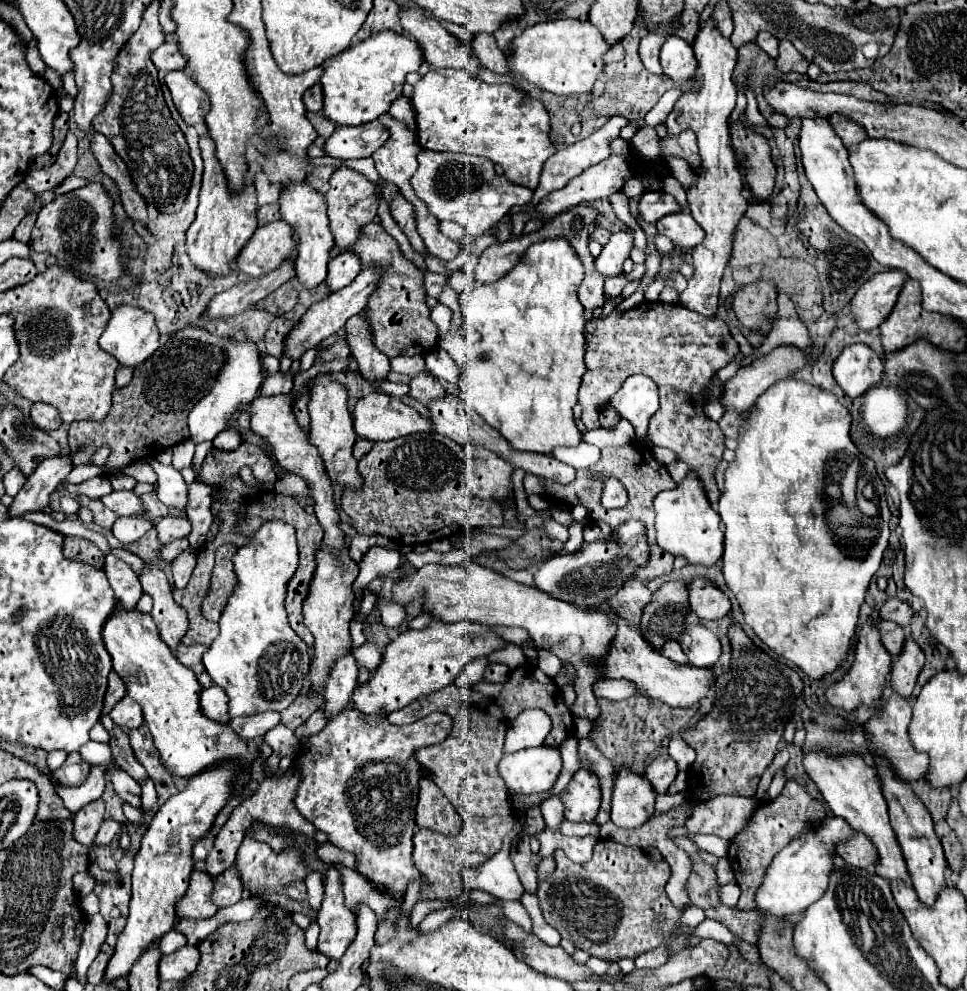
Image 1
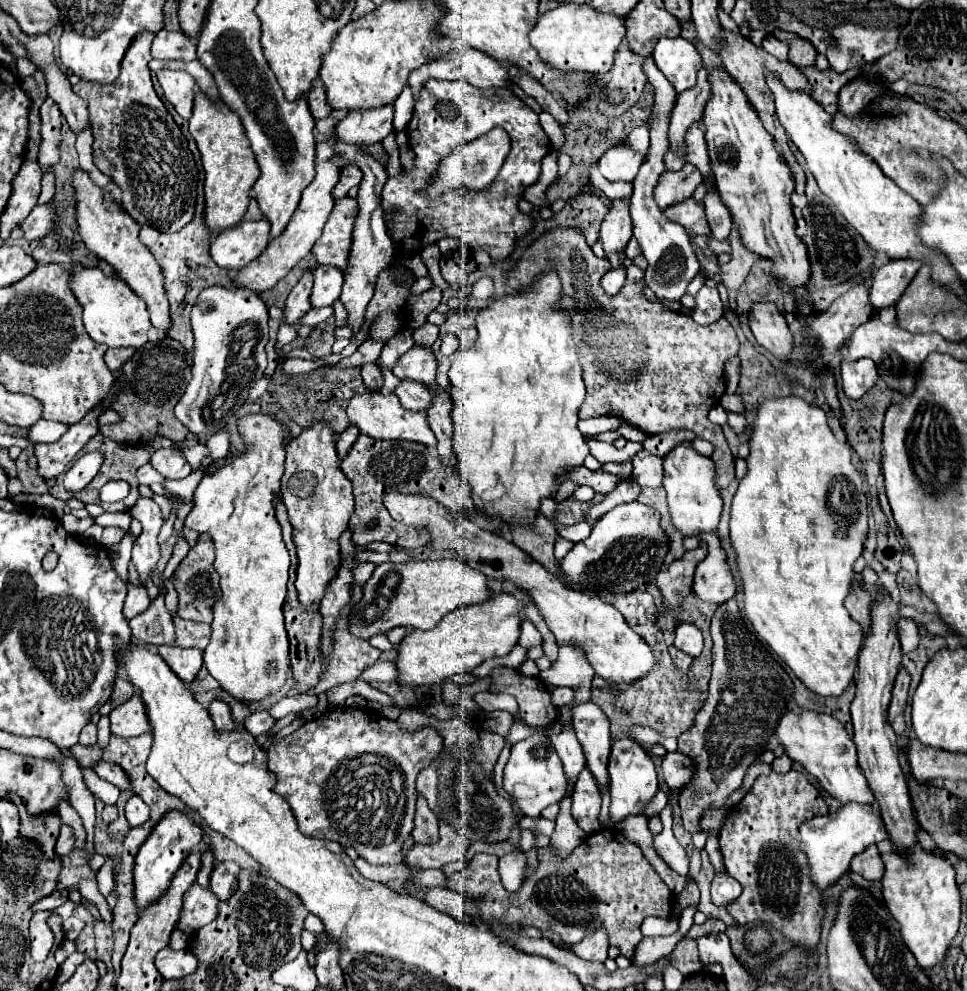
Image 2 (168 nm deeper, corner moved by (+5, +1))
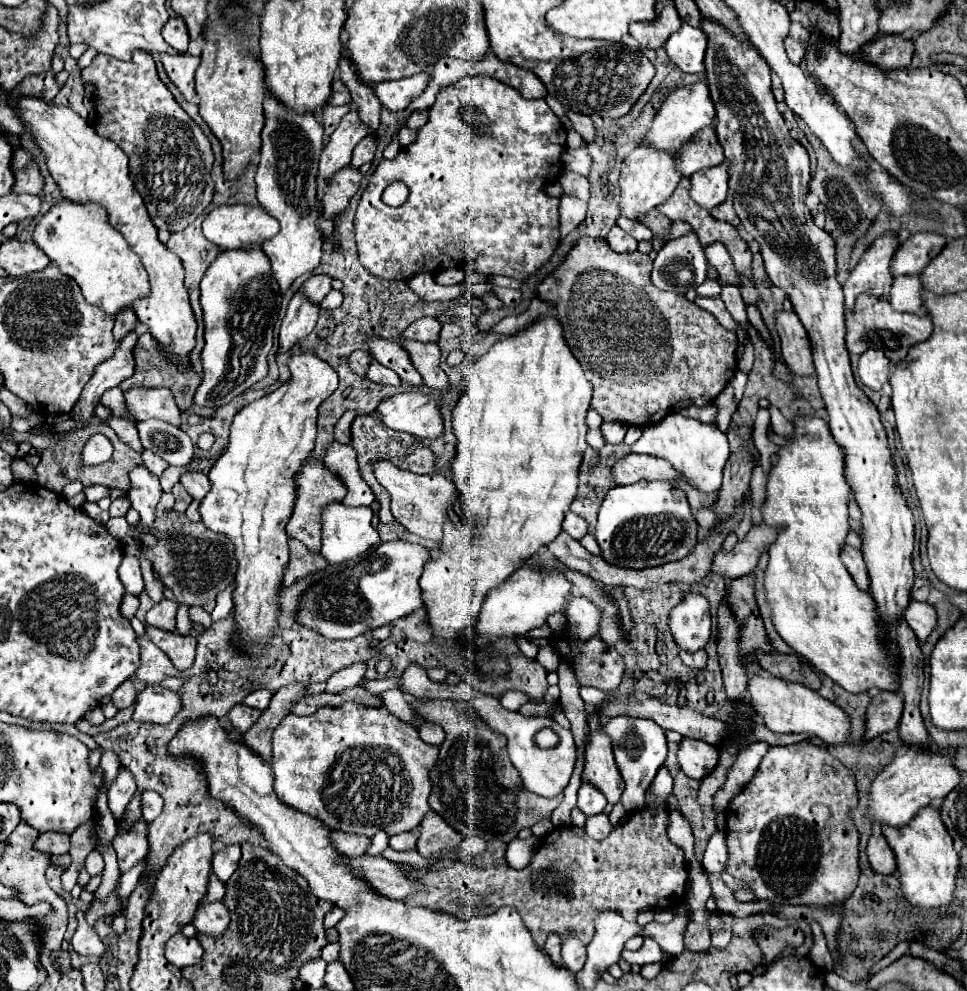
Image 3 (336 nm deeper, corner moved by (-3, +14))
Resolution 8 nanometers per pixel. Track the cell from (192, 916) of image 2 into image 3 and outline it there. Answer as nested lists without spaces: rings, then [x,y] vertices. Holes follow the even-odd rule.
[[[214,902],[214,904],[200,904],[192,924],[196,926],[198,934],[220,938],[226,932],[228,922],[230,922],[228,908],[222,902]]]

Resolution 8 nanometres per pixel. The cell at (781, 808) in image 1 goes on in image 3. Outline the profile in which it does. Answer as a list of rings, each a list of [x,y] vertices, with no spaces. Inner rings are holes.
[[[804,740],[792,746],[770,746],[752,780],[726,806],[726,872],[744,880],[754,890],[758,900],[806,906],[830,906],[834,902],[844,902],[854,892],[860,876],[860,832],[852,818],[852,810],[856,806],[856,778],[852,770],[848,770],[828,752],[828,744],[818,746]],[[814,804],[824,804],[830,808],[832,820],[828,820],[828,824],[816,824],[810,812],[810,806]]]

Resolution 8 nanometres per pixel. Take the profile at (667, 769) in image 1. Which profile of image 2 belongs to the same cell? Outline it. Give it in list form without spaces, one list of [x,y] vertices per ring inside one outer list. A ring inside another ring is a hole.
[[[680,751],[676,753],[666,753],[662,757],[662,777],[670,789],[682,789],[684,783],[692,779],[694,767],[690,757],[682,755]]]

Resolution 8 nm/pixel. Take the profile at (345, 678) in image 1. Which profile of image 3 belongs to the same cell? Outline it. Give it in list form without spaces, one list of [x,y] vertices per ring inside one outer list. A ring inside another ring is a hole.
[[[330,502],[330,504],[326,504],[324,510],[322,510],[322,550],[320,550],[322,556],[330,564],[340,564],[344,560],[350,560],[350,558],[360,556],[362,552],[370,550],[372,546],[378,546],[380,544],[380,538],[378,538],[378,532],[370,524],[372,516],[374,516],[374,512],[370,508],[348,508],[342,502]]]

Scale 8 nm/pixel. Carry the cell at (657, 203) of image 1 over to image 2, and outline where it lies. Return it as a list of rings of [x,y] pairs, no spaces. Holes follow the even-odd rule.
[[[686,163],[684,169],[676,173],[662,173],[654,189],[654,201],[660,209],[676,205],[678,201],[686,201],[692,197],[700,181],[702,173],[692,163]]]

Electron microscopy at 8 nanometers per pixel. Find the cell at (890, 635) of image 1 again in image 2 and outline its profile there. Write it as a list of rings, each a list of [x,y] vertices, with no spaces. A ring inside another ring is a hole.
[[[898,619],[896,627],[898,627],[898,639],[902,645],[902,653],[914,651],[918,645],[918,625],[908,619]]]

